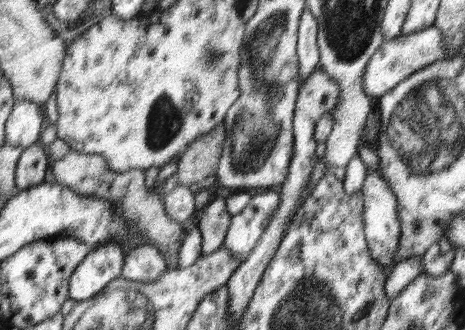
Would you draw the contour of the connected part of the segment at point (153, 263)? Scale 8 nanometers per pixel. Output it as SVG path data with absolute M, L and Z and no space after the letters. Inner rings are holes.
M152 244L133 247L125 256L121 276L126 280L153 282L168 271L165 256Z

